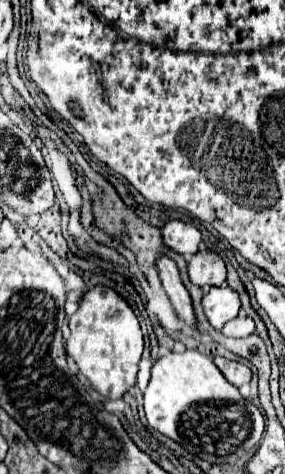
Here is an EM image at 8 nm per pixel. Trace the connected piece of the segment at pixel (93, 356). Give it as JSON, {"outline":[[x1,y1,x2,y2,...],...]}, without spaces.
{"outline":[[93,285,79,301,79,309,69,317,71,337,67,339,67,353,75,359,79,371,91,381,97,393,107,399,123,397,137,379,137,363,143,353,143,333,139,319,129,303,107,285]]}

